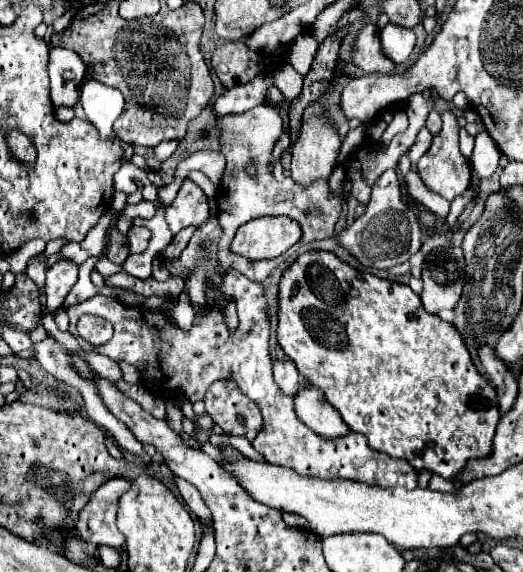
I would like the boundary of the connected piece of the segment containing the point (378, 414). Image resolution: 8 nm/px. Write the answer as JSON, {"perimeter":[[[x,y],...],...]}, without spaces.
{"perimeter":[[[307,251],[301,257],[297,257],[297,261],[283,273],[281,283],[279,283],[279,327],[277,327],[277,337],[279,337],[279,345],[285,351],[285,355],[289,359],[295,361],[299,373],[303,375],[303,379],[313,385],[319,387],[325,395],[325,399],[341,413],[343,421],[349,425],[349,429],[353,429],[355,433],[361,433],[367,437],[369,447],[385,453],[393,459],[405,459],[409,461],[409,465],[421,473],[421,471],[429,471],[433,475],[441,475],[447,481],[455,481],[457,475],[465,469],[465,465],[471,459],[485,459],[493,453],[493,437],[495,437],[495,429],[497,423],[501,419],[499,413],[499,401],[497,401],[497,391],[493,389],[493,385],[475,369],[469,351],[459,335],[459,331],[443,321],[439,315],[427,313],[423,309],[421,299],[407,287],[395,281],[387,281],[387,279],[379,279],[375,275],[369,273],[359,273],[357,269],[345,265],[343,261],[339,261],[333,253],[327,251]]]}

